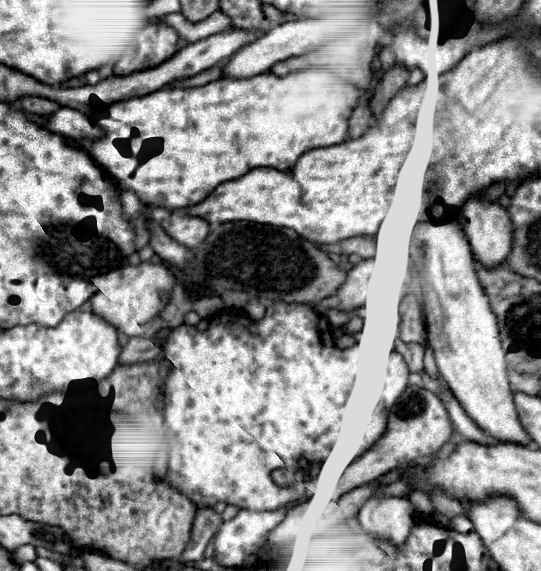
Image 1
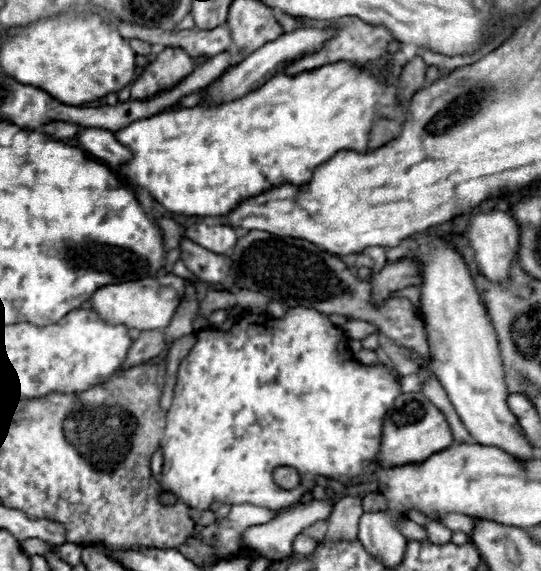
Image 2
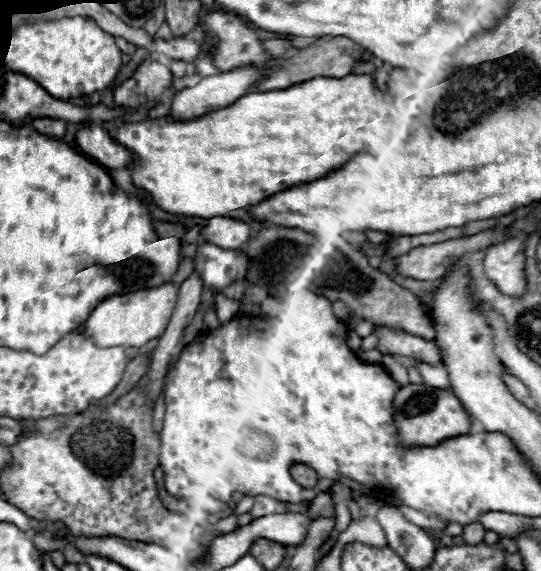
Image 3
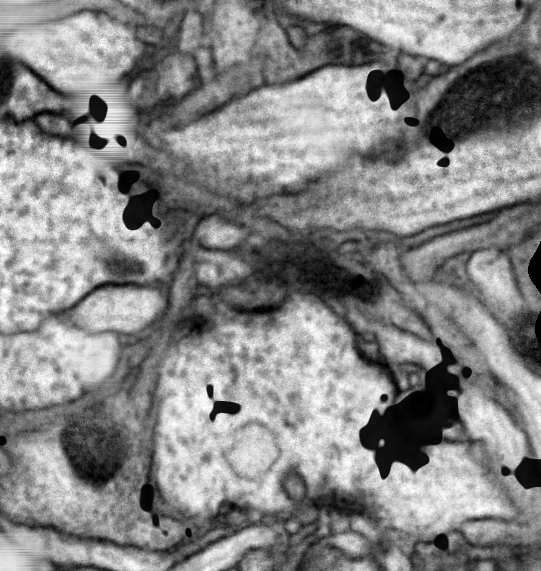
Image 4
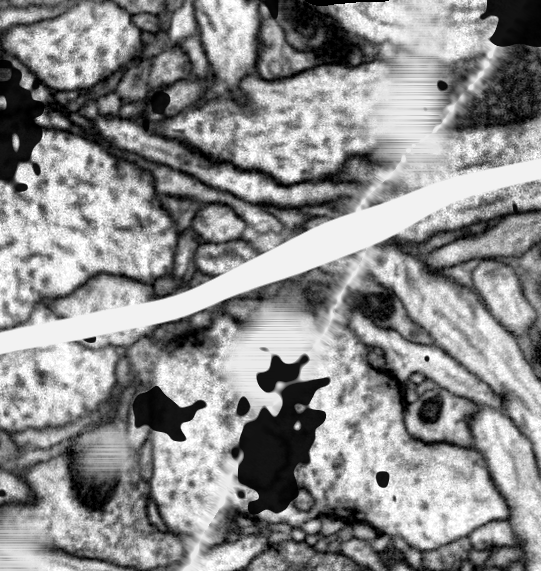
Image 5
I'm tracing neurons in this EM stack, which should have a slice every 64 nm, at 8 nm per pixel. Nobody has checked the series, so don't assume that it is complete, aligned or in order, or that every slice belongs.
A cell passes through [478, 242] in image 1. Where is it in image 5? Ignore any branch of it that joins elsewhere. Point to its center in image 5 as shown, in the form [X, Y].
[499, 289]

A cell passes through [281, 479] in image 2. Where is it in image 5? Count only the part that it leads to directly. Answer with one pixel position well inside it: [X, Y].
[303, 501]

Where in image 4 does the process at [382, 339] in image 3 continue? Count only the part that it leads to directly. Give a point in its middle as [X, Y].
[397, 347]

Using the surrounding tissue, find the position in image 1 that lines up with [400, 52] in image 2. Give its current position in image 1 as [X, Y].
[384, 49]

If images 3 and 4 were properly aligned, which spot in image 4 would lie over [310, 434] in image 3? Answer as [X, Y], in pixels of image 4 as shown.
[306, 438]

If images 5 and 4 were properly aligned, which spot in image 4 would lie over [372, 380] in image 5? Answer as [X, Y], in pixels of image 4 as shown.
[364, 368]

